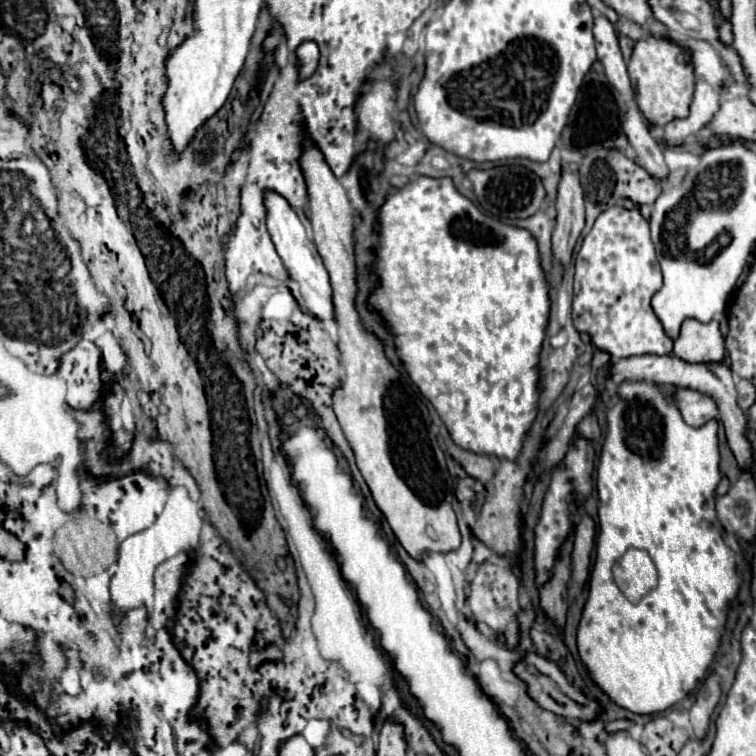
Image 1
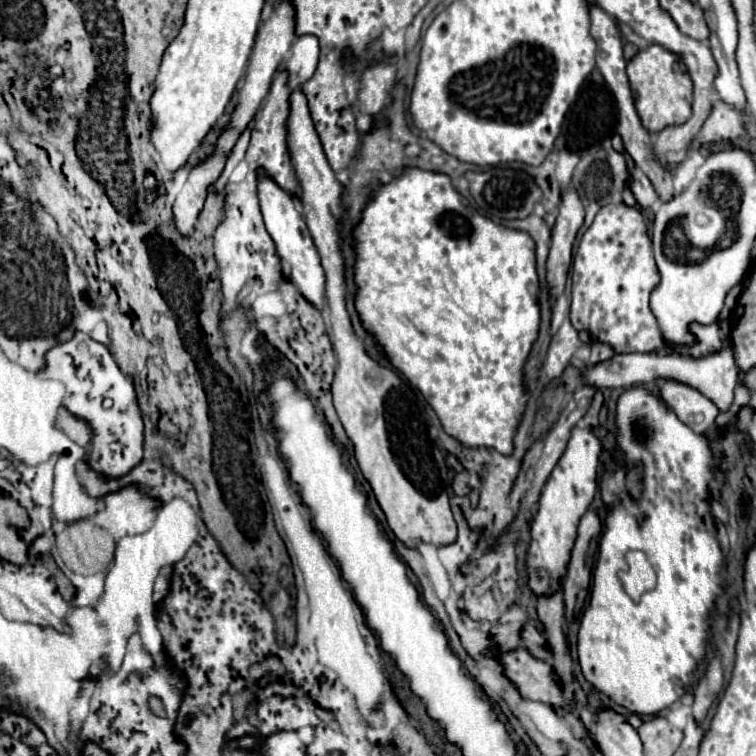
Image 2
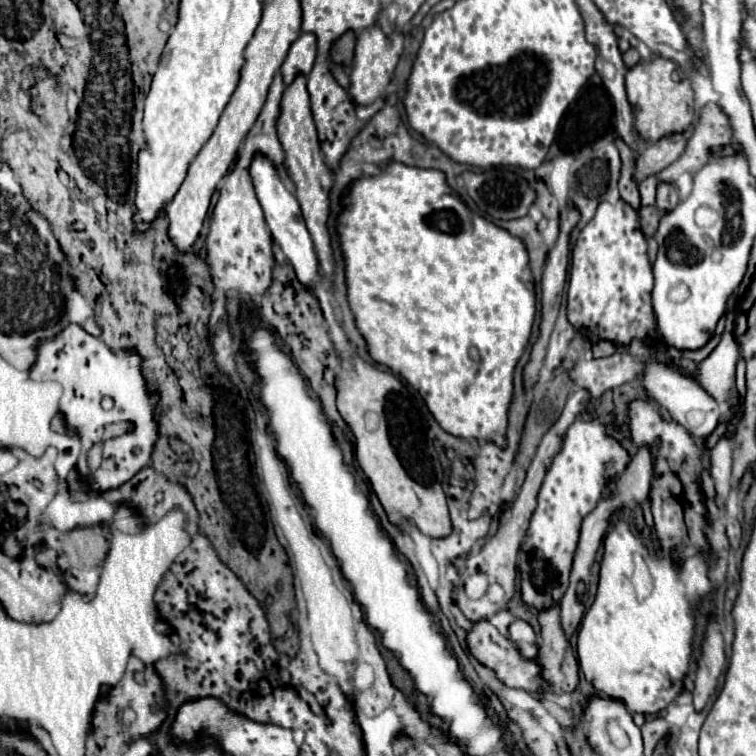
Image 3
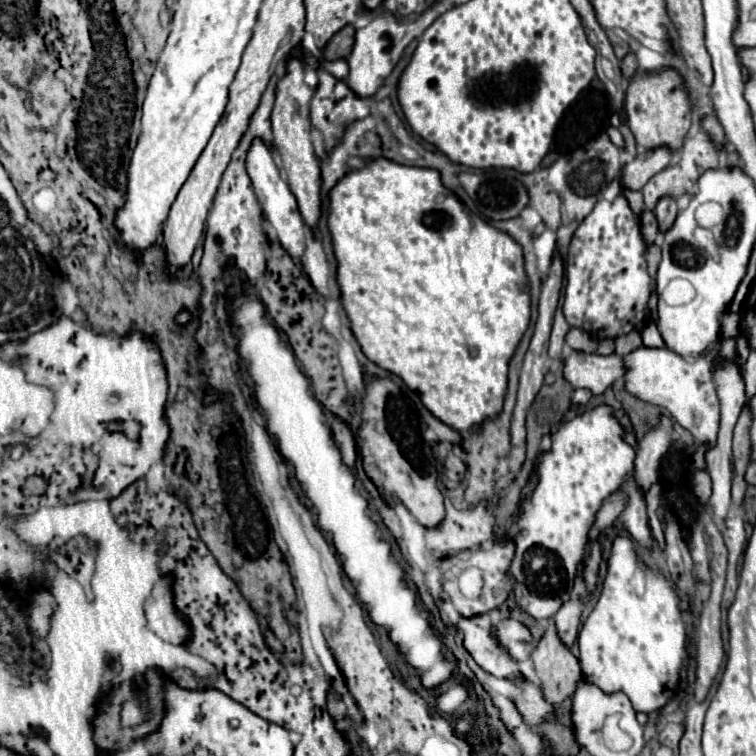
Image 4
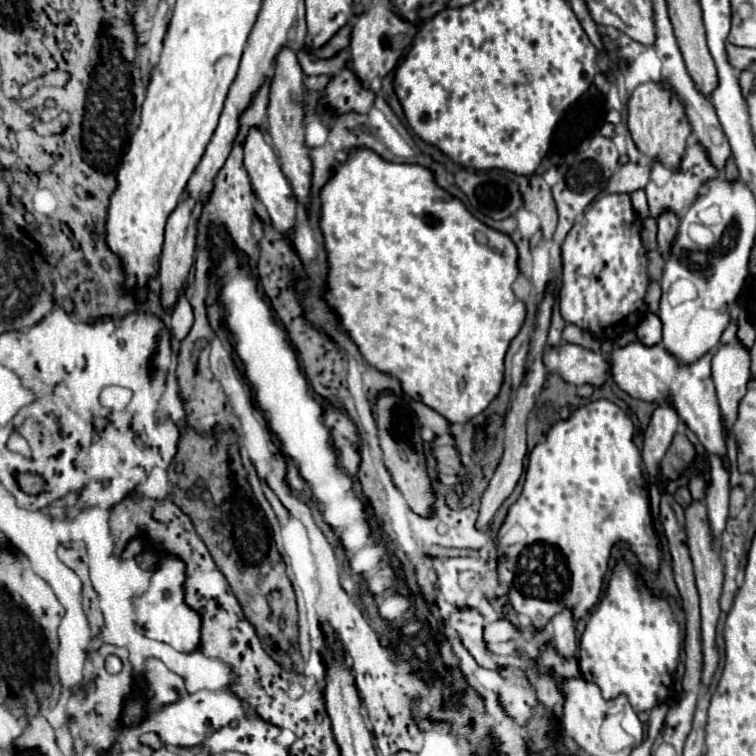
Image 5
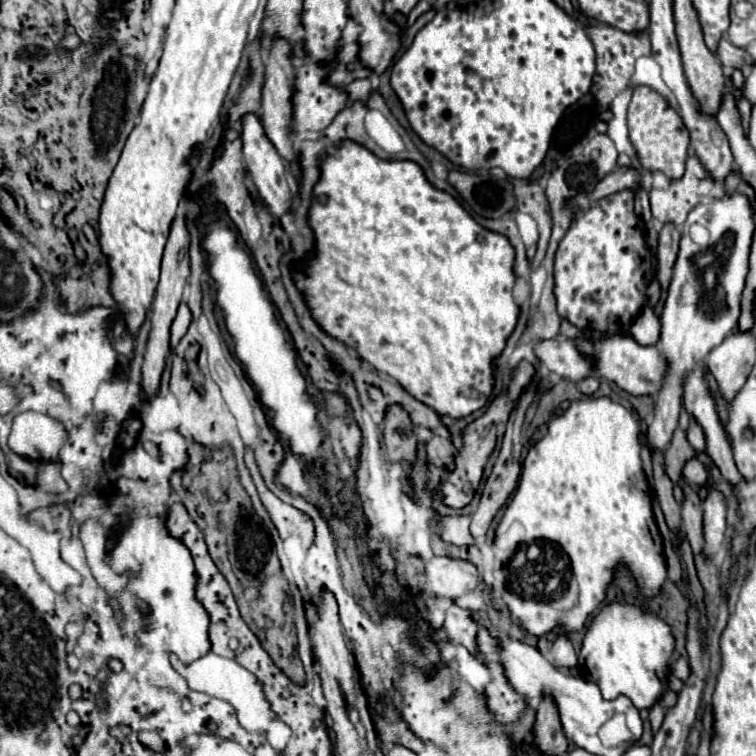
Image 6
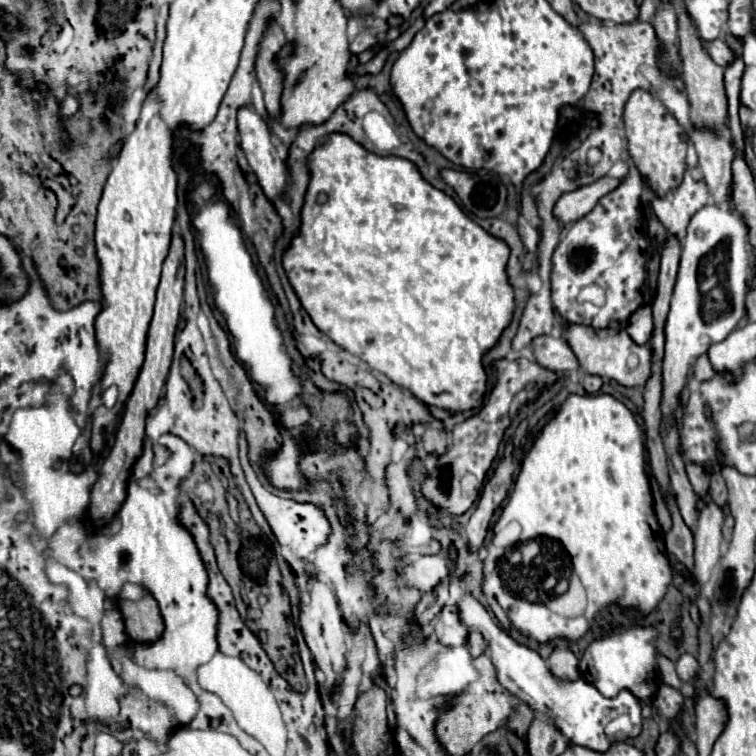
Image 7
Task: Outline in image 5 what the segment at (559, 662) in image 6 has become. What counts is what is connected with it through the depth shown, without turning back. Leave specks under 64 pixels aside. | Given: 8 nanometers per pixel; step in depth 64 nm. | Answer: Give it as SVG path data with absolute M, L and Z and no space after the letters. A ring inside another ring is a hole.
M562 610L554 620L552 620L552 628L554 628L554 648L556 652L560 652L560 656L564 658L574 658L576 656L576 638L574 638L574 630L576 630L576 622L572 618L570 610Z

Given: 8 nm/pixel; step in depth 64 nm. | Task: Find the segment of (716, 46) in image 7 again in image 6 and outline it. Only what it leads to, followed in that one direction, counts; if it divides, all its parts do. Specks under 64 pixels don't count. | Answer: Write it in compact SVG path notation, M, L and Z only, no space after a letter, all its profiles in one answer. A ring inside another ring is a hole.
M720 40L720 48L716 50L716 58L718 62L726 68L726 70L732 70L732 68L744 68L746 66L746 52L736 48L732 42L728 40Z

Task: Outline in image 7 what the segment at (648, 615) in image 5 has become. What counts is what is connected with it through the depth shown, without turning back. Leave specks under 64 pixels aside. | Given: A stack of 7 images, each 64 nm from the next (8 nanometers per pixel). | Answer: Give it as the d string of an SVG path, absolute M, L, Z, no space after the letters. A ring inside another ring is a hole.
M632 626L622 632L608 632L602 638L594 640L582 660L580 660L580 676L594 684L606 698L616 696L620 690L628 688L634 696L638 696L642 702L648 702L656 690L656 686L648 684L648 676L654 676L656 666L656 628L640 628Z

